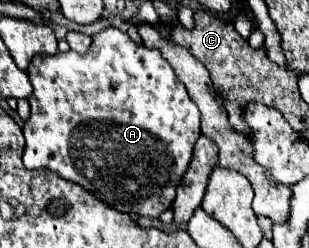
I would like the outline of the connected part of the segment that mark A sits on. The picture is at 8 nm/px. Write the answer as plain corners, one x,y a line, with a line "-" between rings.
106,28
92,38
86,54
74,50
52,56
38,54
26,72
34,86
28,98
30,118
22,128
26,138
22,160
28,170
46,168
64,180
80,184
120,212
160,216
174,202
176,186
188,168
194,142
202,132
198,108
158,50
132,42
118,28

